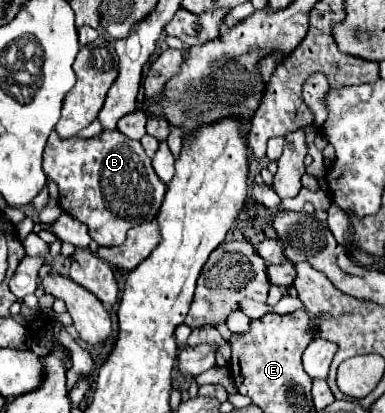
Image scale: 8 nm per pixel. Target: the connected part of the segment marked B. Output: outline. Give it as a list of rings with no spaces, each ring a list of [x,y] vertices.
[[[103,130],[93,138],[59,138],[55,132],[49,136],[47,148],[43,152],[43,172],[49,180],[59,186],[59,206],[69,216],[81,220],[89,226],[89,236],[101,246],[121,246],[127,238],[127,230],[149,222],[157,216],[165,196],[165,184],[157,178],[151,158],[145,154],[139,140],[131,140],[121,130]]]

